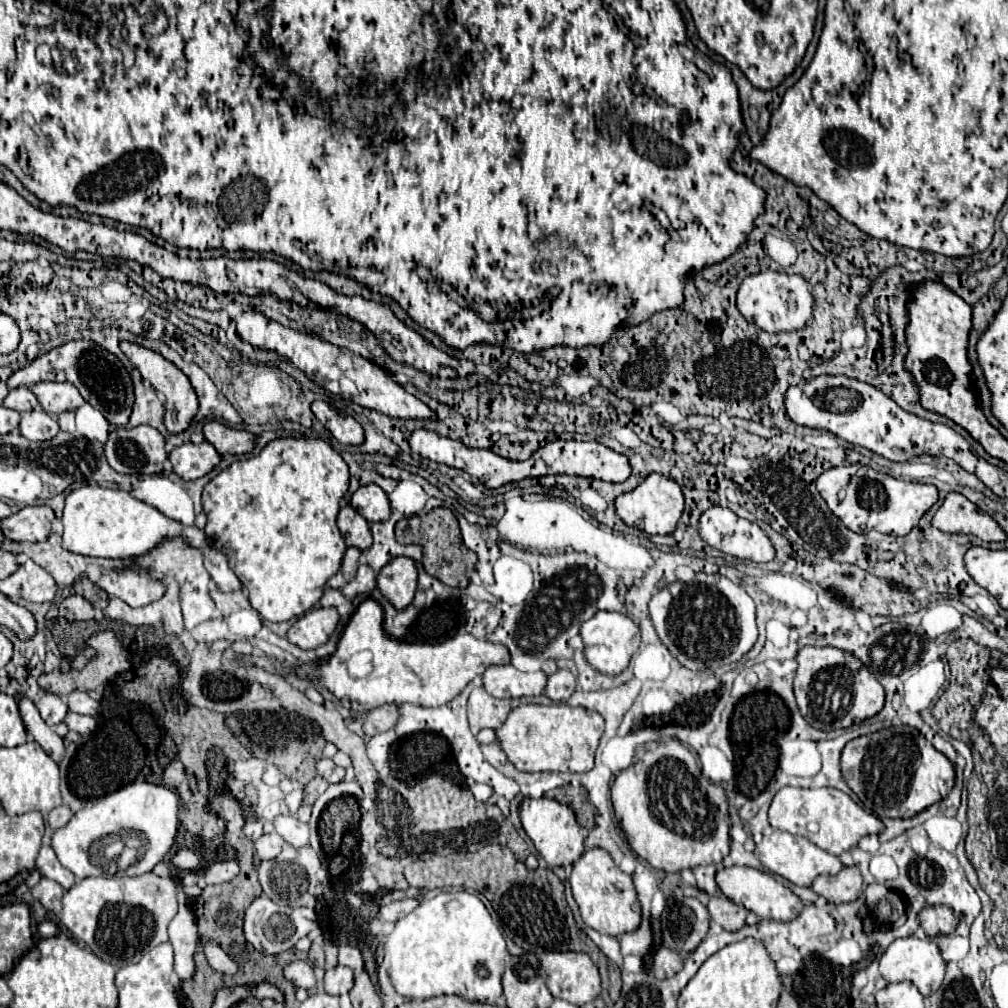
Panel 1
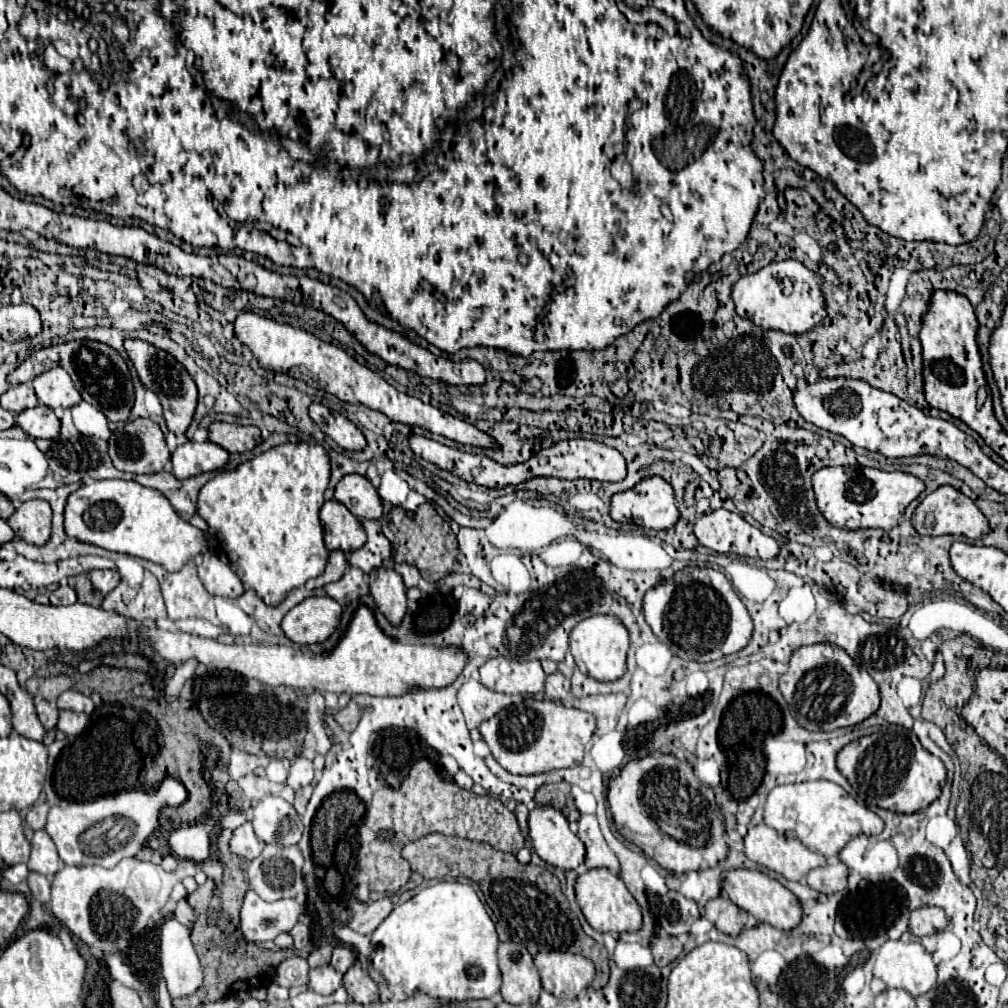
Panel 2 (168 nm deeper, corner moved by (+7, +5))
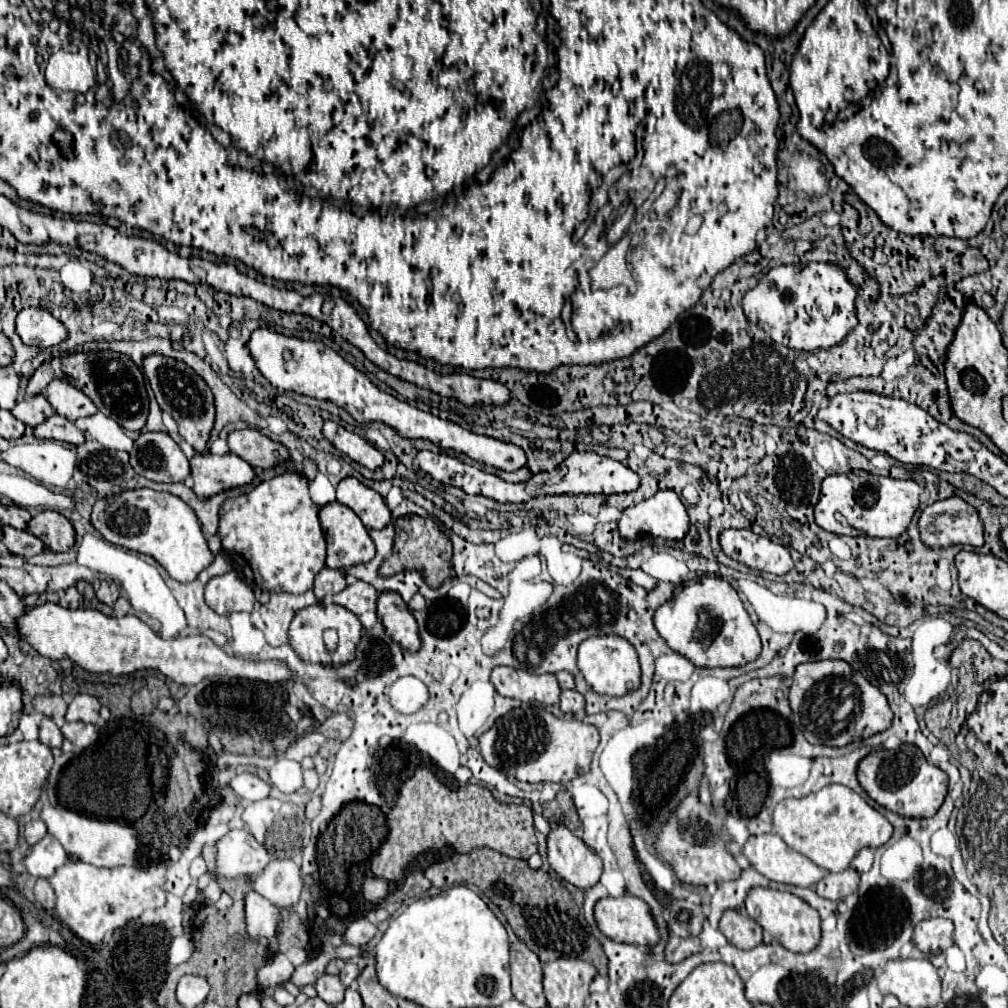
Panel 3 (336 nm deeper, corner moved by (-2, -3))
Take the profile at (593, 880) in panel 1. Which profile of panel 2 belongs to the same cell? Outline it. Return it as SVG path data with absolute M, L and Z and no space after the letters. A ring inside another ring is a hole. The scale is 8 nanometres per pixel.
M588 869L578 875L574 889L576 889L576 901L592 929L602 933L612 933L612 931L622 933L622 931L638 931L642 927L640 905L630 895L620 875L614 875L608 869Z

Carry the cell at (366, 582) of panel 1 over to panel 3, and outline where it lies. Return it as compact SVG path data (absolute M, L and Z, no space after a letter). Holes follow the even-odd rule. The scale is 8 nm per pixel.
M355 581L353 585L345 587L341 593L333 595L333 603L343 605L355 615L363 615L367 611L375 611L377 603L377 591L373 585L365 581Z

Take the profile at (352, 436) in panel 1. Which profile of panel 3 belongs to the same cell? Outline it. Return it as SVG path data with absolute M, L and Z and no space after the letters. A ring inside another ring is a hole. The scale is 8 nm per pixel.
M325 421L323 435L335 449L339 449L343 455L347 455L349 459L357 461L359 465L363 465L371 471L383 467L383 463L385 463L385 457L379 449L375 449L371 443L367 443L365 439L361 439L355 433L349 433L347 429L343 429L341 425L337 425L333 421Z

